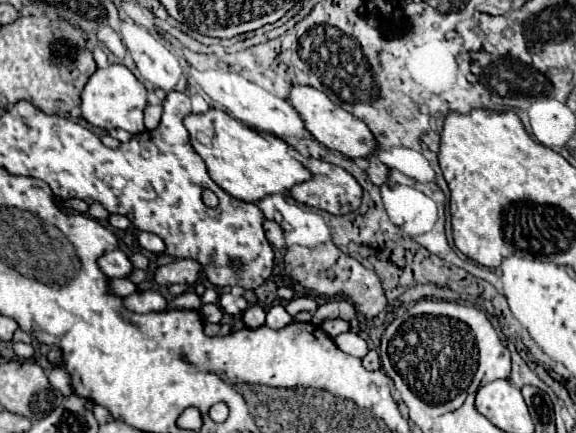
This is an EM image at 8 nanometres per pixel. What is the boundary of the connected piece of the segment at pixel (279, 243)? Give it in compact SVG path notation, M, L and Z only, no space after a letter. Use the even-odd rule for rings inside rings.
M265 220L265 222L263 222L263 228L265 228L267 240L269 240L275 248L283 248L283 246L285 246L283 230L281 230L281 226L279 226L275 220Z

